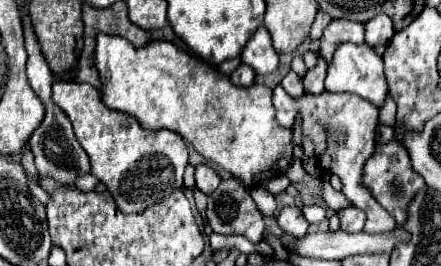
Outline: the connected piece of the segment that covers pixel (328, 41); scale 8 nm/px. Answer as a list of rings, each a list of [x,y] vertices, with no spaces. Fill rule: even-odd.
[[[337,19],[337,21],[331,21],[325,31],[323,31],[323,37],[321,37],[321,55],[325,57],[325,61],[329,63],[329,59],[333,57],[335,49],[345,43],[345,41],[351,41],[351,43],[365,43],[363,39],[365,35],[365,25],[363,23],[357,23],[357,21],[347,21],[347,19]]]

